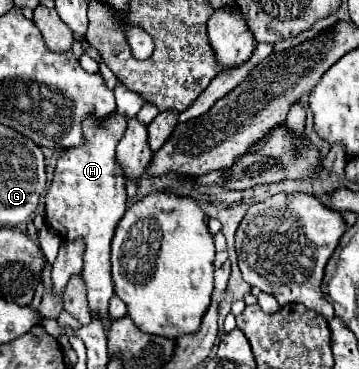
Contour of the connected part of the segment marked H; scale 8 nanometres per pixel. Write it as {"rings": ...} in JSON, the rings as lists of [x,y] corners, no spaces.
{"rings":[[[112,112],[112,118],[108,118],[108,126],[104,126],[104,118],[86,118],[84,146],[68,148],[58,158],[50,190],[46,192],[46,224],[64,240],[74,242],[80,238],[86,244],[82,278],[86,282],[88,306],[92,318],[98,318],[102,322],[106,334],[112,324],[108,304],[114,296],[114,280],[110,274],[110,242],[112,230],[126,210],[126,178],[124,174],[120,174],[120,170],[116,170],[114,164],[114,150],[124,130],[126,120],[116,112]]]}

